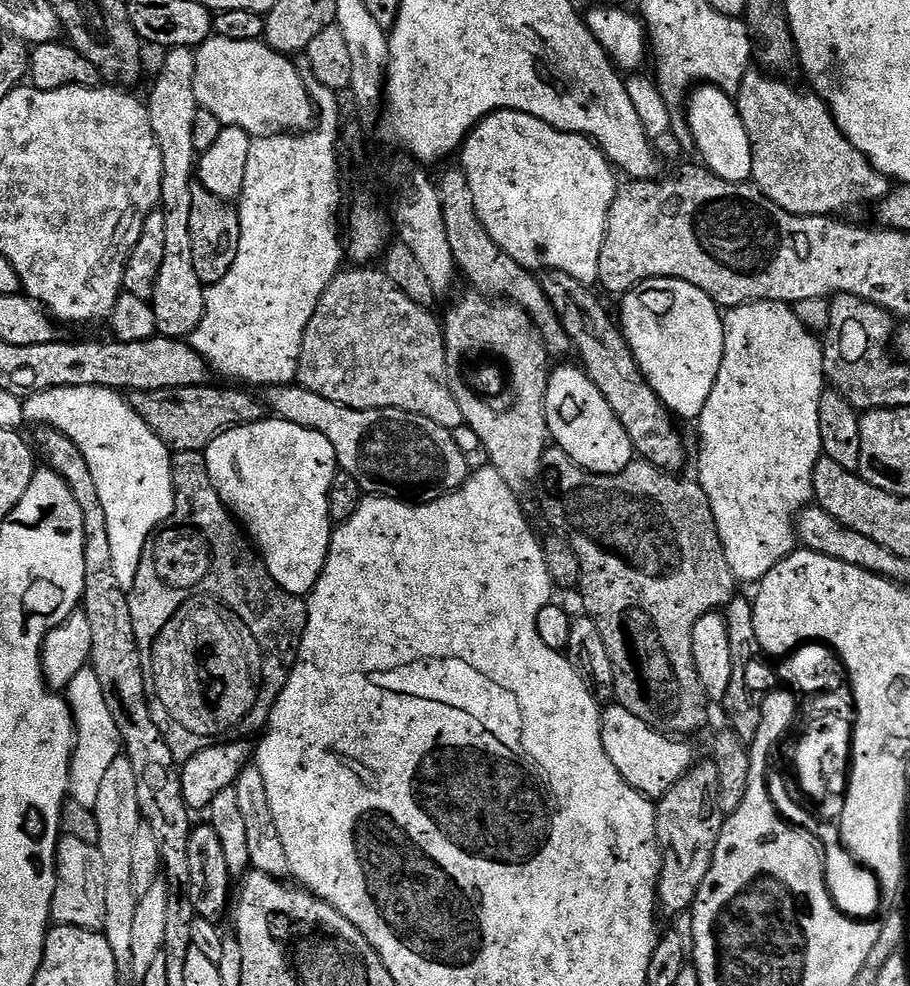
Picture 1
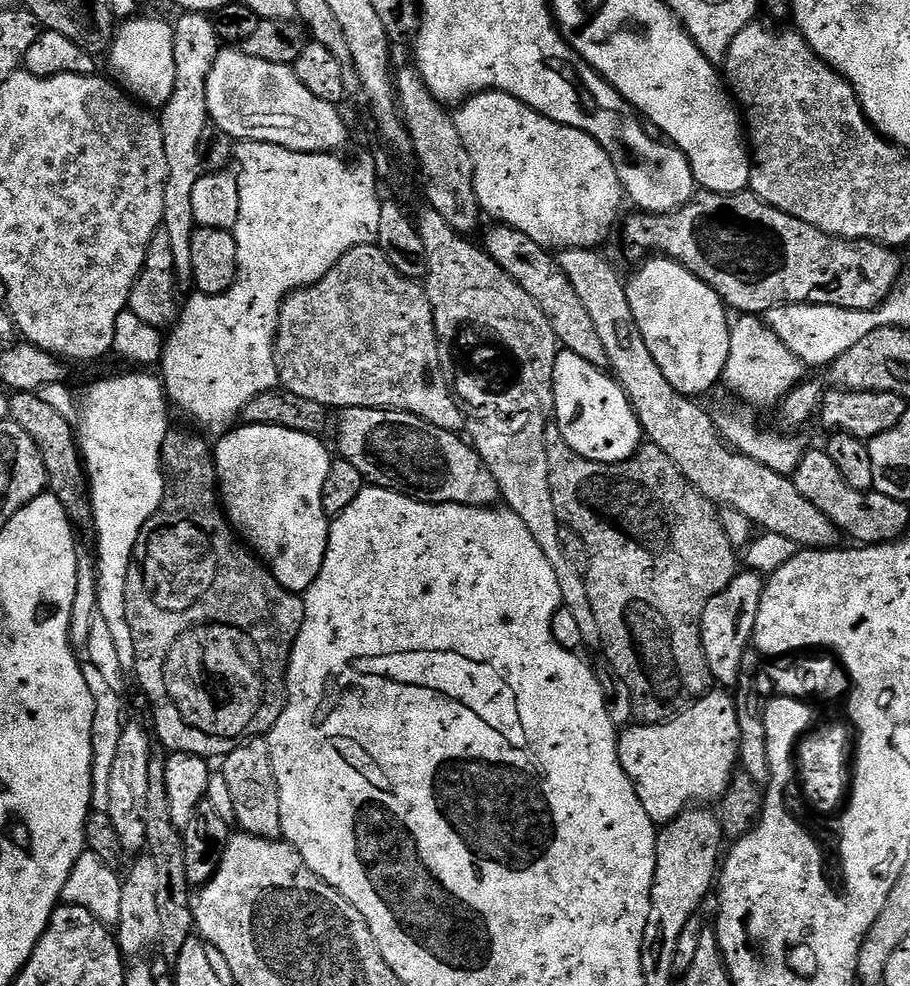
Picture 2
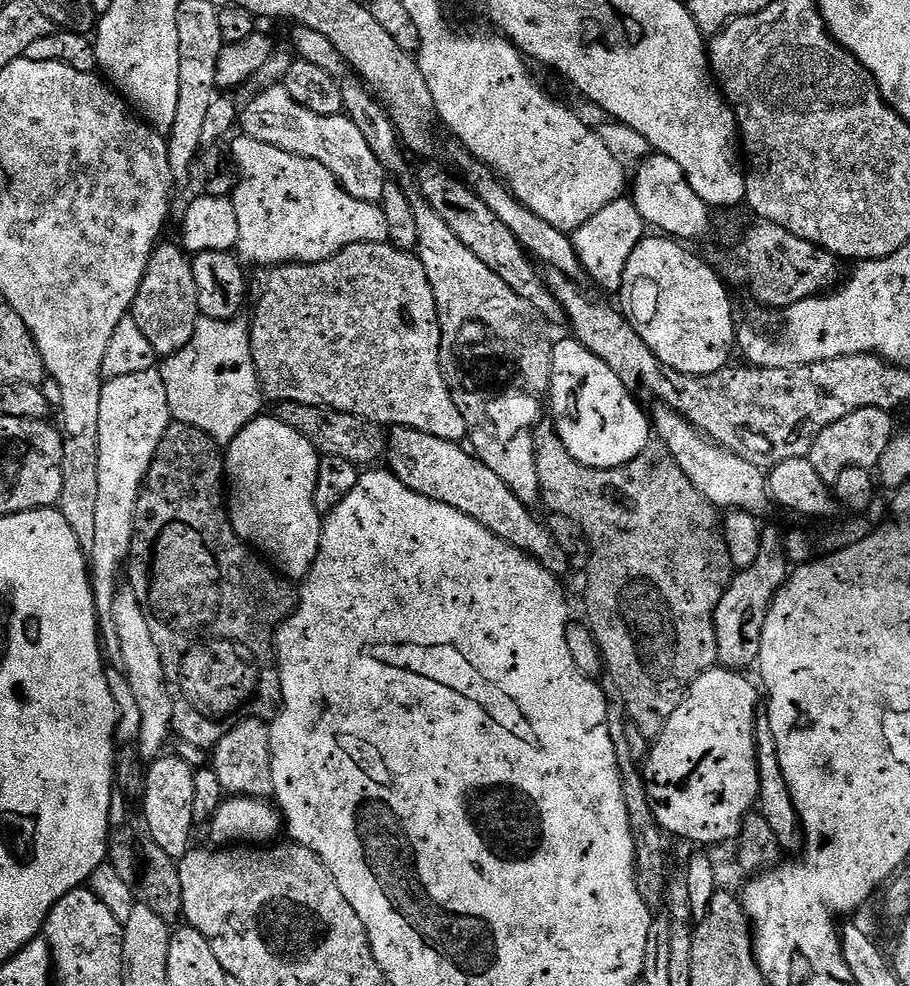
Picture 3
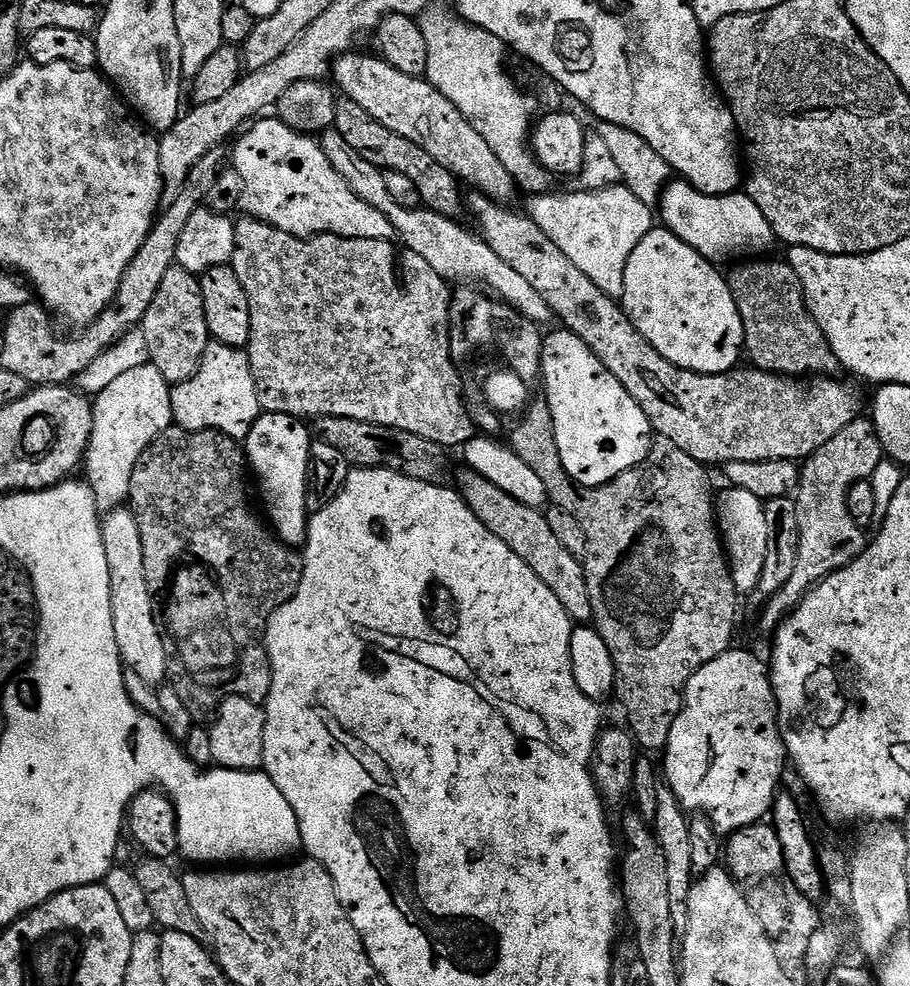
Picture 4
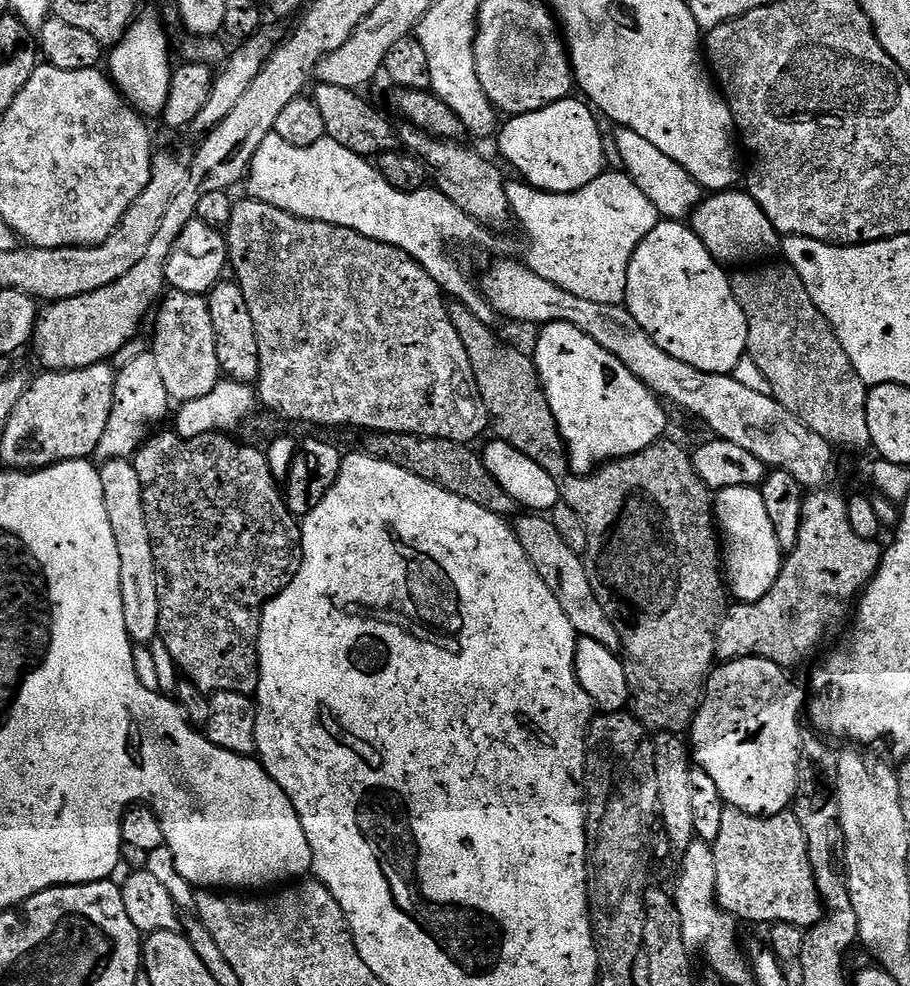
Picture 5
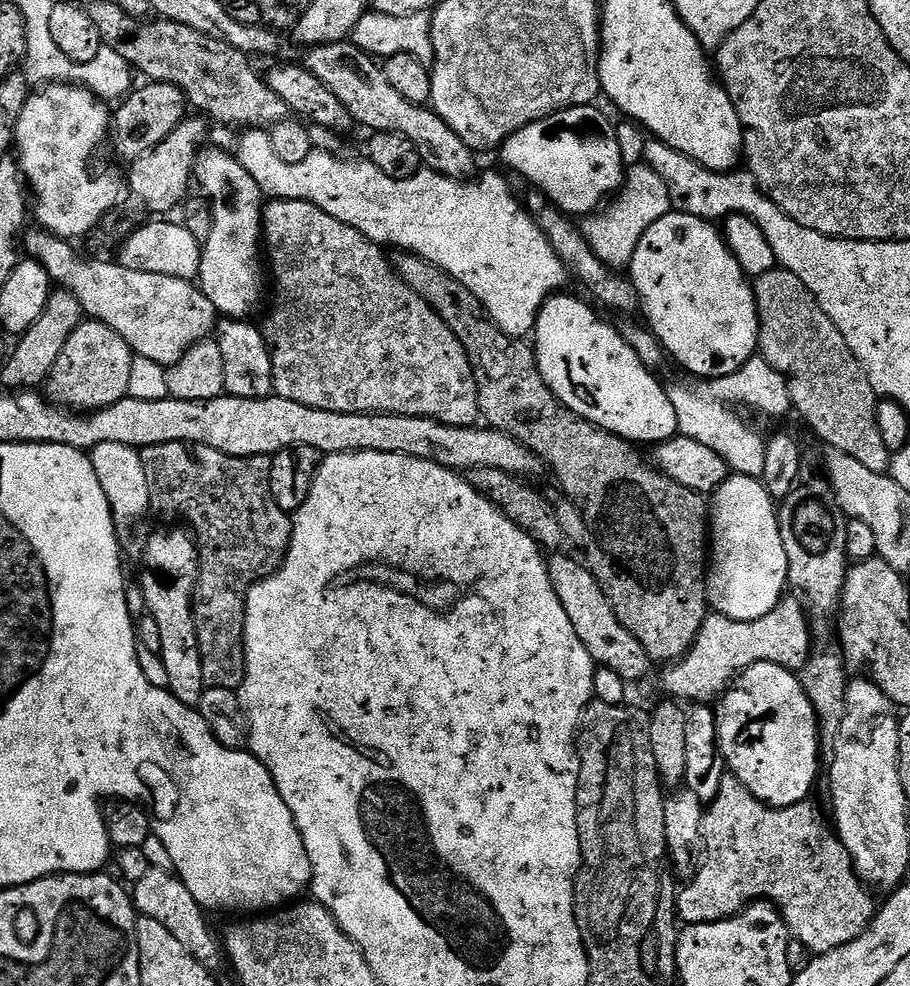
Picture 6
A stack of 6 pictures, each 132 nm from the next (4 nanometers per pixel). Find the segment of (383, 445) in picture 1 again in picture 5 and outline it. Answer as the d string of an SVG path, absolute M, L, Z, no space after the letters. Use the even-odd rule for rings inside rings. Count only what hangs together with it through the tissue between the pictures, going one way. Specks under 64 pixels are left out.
M520 514L515 517L514 531L518 542L522 542L522 550L526 550L526 558L530 558L534 570L538 570L542 582L550 586L550 594L558 598L558 606L562 606L566 618L570 618L570 626L574 626L577 637L594 638L594 642L606 646L606 650L619 653L619 636L594 596L585 561L566 546L551 519L544 514Z

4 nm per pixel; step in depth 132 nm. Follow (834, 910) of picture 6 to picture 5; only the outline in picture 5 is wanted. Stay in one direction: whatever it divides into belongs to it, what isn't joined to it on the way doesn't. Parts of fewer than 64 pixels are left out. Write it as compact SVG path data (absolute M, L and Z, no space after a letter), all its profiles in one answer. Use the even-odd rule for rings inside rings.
M725 807L722 814L722 830L712 845L718 886L716 901L723 912L729 912L737 921L749 920L752 924L793 924L795 928L810 929L824 919L824 901L816 885L816 875L810 862L806 834L798 822L795 811L780 812L777 816L751 816L737 808Z

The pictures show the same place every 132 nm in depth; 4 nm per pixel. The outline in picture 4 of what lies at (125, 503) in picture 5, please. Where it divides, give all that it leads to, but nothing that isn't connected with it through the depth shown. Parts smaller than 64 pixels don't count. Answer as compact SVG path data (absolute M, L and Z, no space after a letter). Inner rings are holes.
M121 506L103 517L102 546L106 546L106 562L110 565L110 594L112 595L112 613L114 614L114 638L118 642L118 654L125 669L134 671L142 682L160 686L169 679L170 648L158 619L158 609L154 603L154 593L146 586L146 562L142 562L142 534L134 518L131 507Z

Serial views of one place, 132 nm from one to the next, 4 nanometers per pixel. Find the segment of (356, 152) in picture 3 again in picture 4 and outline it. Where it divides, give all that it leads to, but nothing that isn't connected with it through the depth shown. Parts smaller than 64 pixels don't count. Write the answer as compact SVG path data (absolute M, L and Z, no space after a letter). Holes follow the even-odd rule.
M334 130L323 133L321 137L323 152L330 159L330 164L335 170L342 174L343 180L350 186L358 198L362 198L367 205L374 206L379 213L385 214L387 220L396 231L399 243L409 248L418 258L426 258L430 266L443 280L448 281L452 286L479 286L487 290L495 299L504 301L514 310L518 310L526 318L530 318L535 324L547 325L547 320L553 319L550 306L542 299L542 294L522 278L522 274L514 271L514 266L502 262L494 250L484 240L483 236L475 231L470 232L462 228L457 219L450 216L443 216L437 212L427 210L409 210L398 206L386 190L384 172L366 162L360 154L355 153L346 140Z

